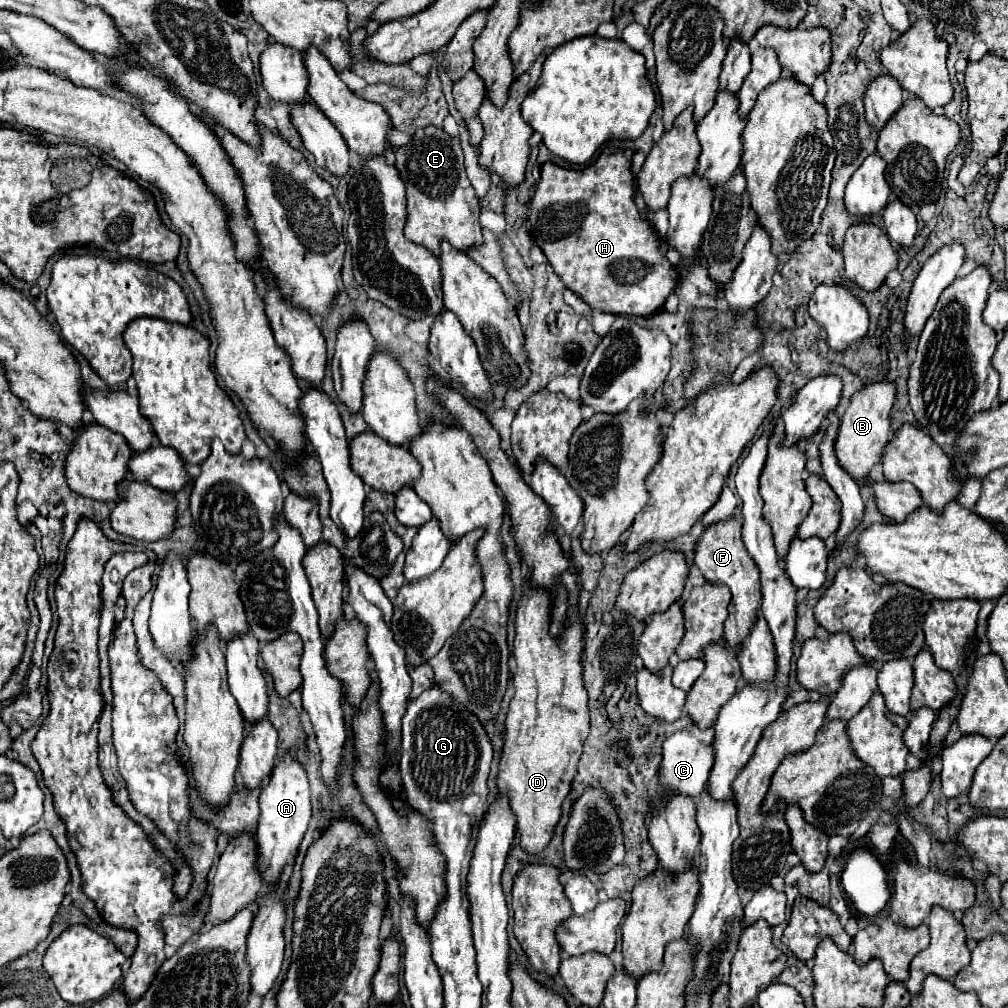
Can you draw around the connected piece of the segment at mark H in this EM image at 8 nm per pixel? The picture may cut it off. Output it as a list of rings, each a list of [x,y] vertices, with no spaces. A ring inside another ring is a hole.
[[[622,151],[600,155],[596,163],[590,163],[586,169],[564,169],[554,163],[544,163],[542,177],[530,203],[534,243],[544,251],[548,263],[564,285],[576,291],[592,309],[612,315],[652,317],[676,291],[680,273],[660,251],[660,237],[650,221],[642,219],[634,203],[634,175],[630,171],[630,161]]]

